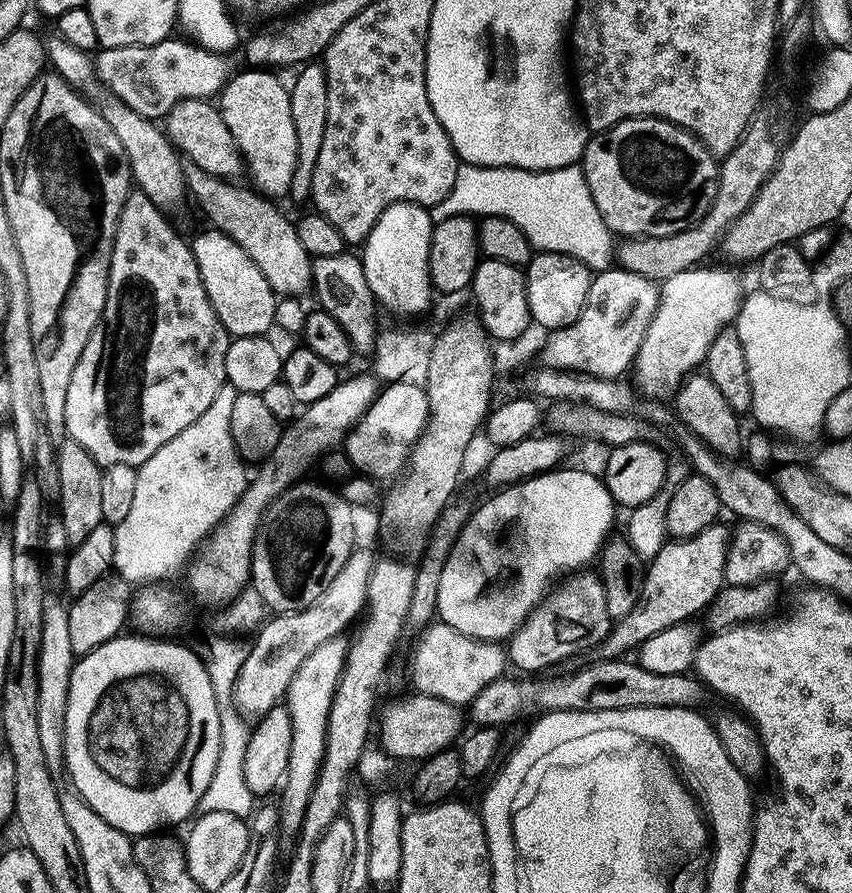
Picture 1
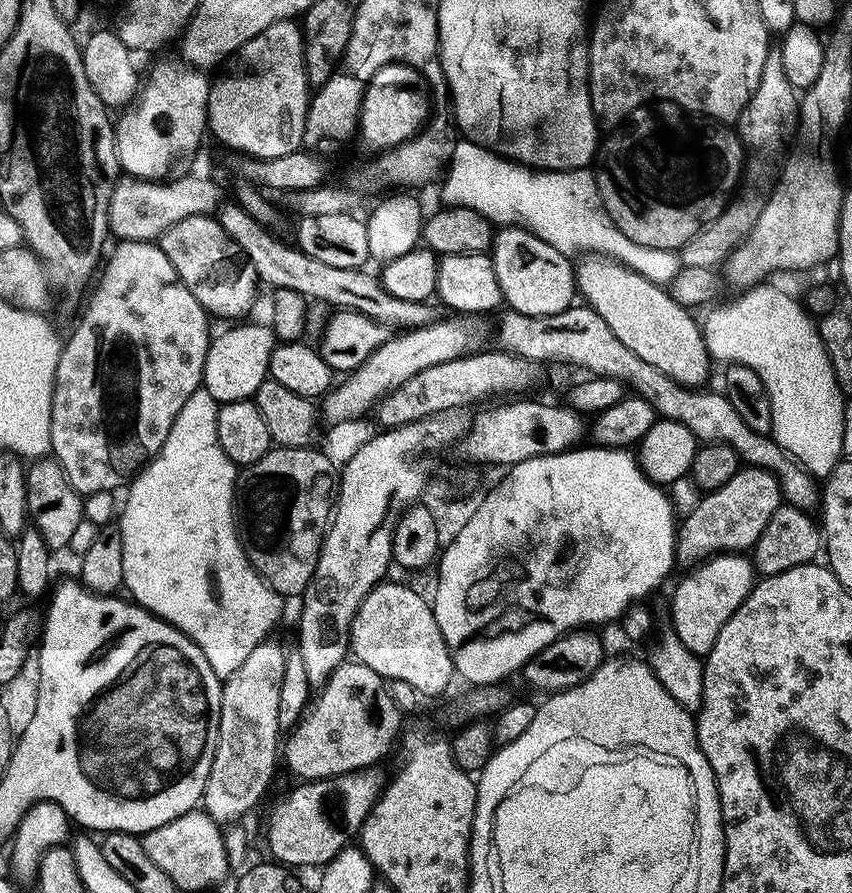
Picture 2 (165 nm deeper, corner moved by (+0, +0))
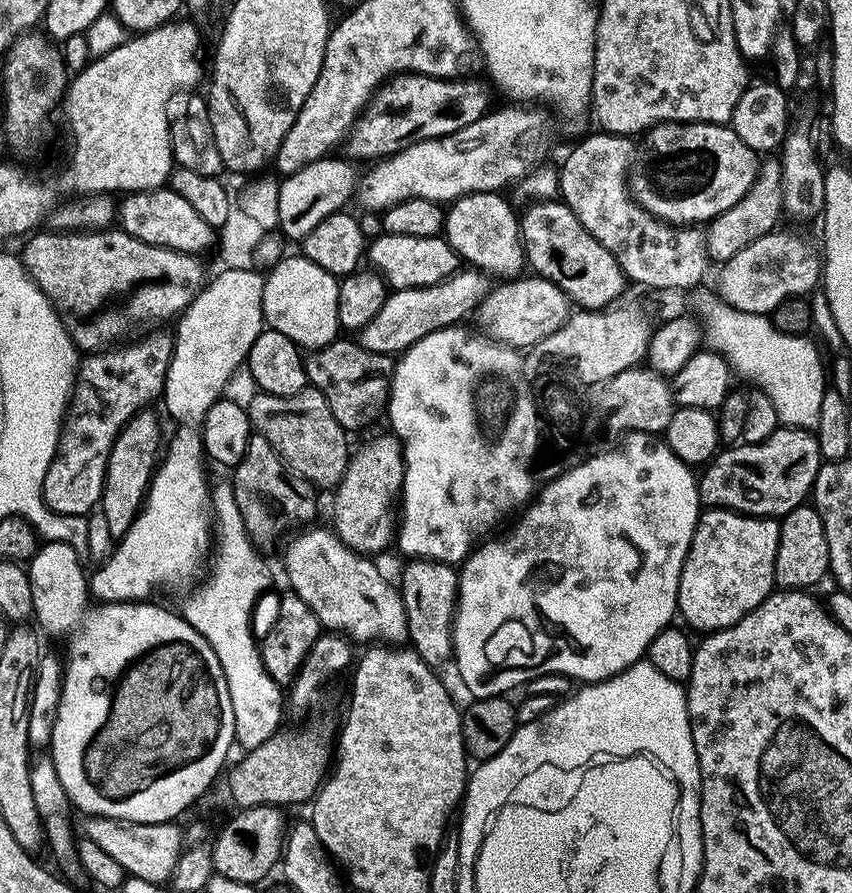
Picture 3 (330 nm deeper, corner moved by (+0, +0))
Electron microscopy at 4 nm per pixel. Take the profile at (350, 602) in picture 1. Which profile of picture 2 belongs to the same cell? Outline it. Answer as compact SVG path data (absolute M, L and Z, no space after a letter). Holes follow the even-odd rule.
M275 639L263 640L254 648L250 658L228 676L220 689L220 721L218 722L218 738L216 739L216 757L210 766L210 774L206 778L204 795L202 797L203 811L220 826L227 826L239 821L264 796L264 791L272 782L278 762L278 745L282 740L282 729L278 722L278 694L282 686L282 674L290 663L289 657L284 657L284 648L275 644Z

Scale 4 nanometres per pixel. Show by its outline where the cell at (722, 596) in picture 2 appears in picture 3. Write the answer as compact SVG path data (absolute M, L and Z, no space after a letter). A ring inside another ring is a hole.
M726 508L701 511L700 520L692 535L692 545L682 566L678 582L676 606L679 619L684 619L700 634L719 632L721 628L734 626L750 610L754 610L774 591L774 558L778 554L778 534L780 520L766 516L743 516L740 512L730 512Z

